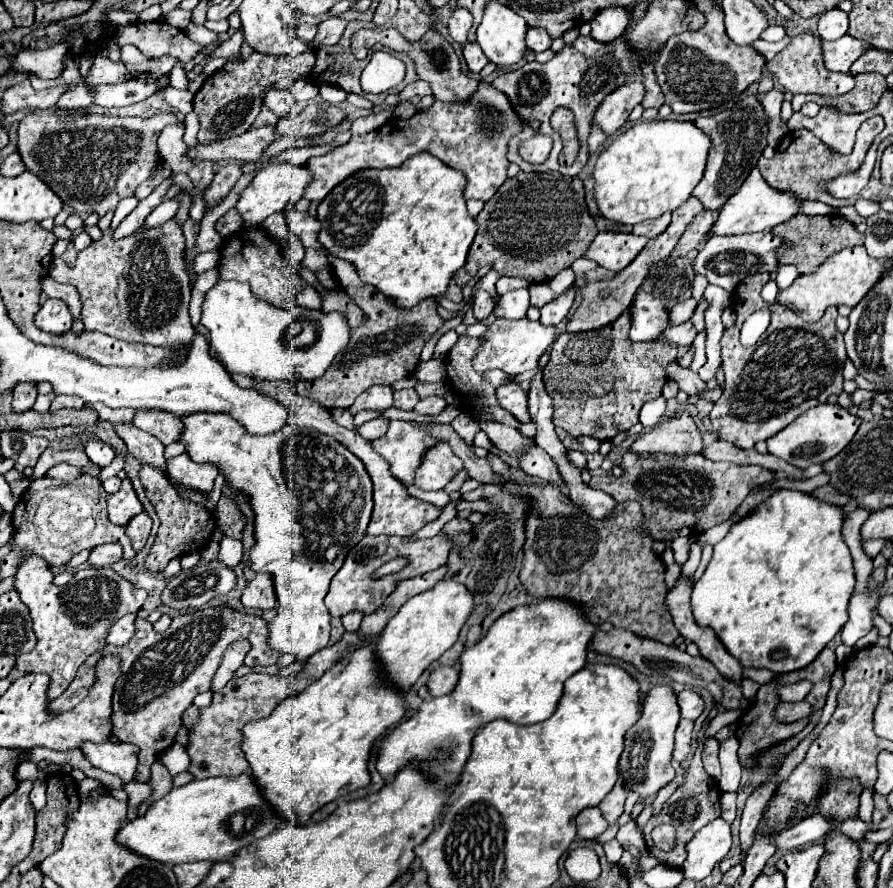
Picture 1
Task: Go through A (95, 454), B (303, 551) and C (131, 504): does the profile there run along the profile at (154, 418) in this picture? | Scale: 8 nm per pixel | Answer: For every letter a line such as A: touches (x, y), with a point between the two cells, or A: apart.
A: apart
B: touches (182, 430)
C: apart

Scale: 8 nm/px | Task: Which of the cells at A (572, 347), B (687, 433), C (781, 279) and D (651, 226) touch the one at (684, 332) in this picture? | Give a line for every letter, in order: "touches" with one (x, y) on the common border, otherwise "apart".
A: touches (668, 342)
B: apart
C: apart
D: apart

